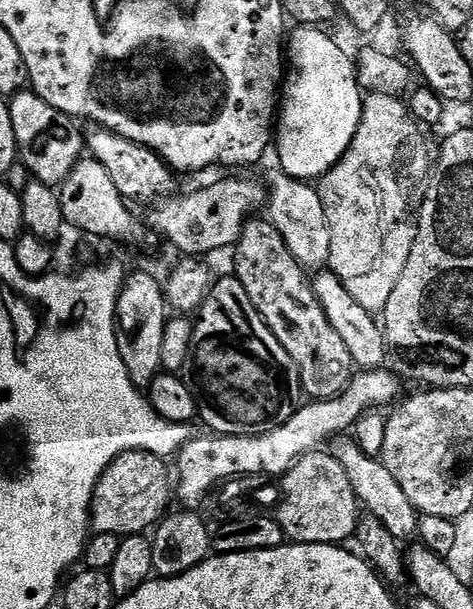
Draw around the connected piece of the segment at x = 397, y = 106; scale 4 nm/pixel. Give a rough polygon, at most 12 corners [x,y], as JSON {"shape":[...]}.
{"shape":[[371,92],[318,181],[330,271],[383,314],[437,154]]}

